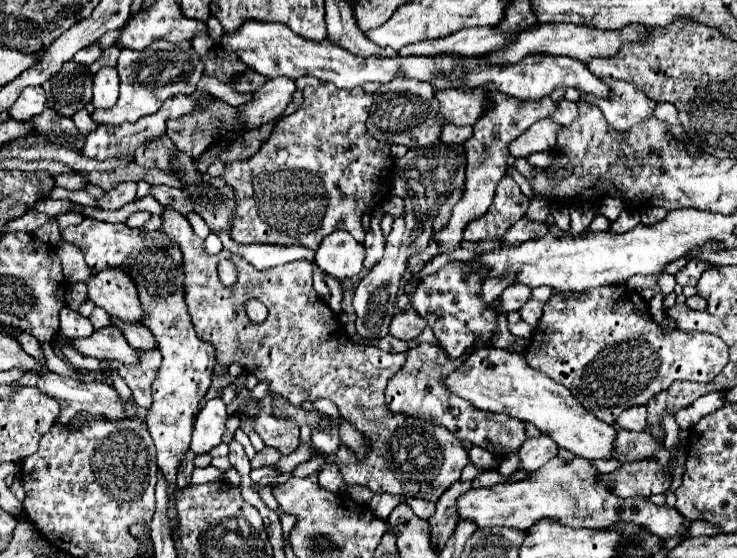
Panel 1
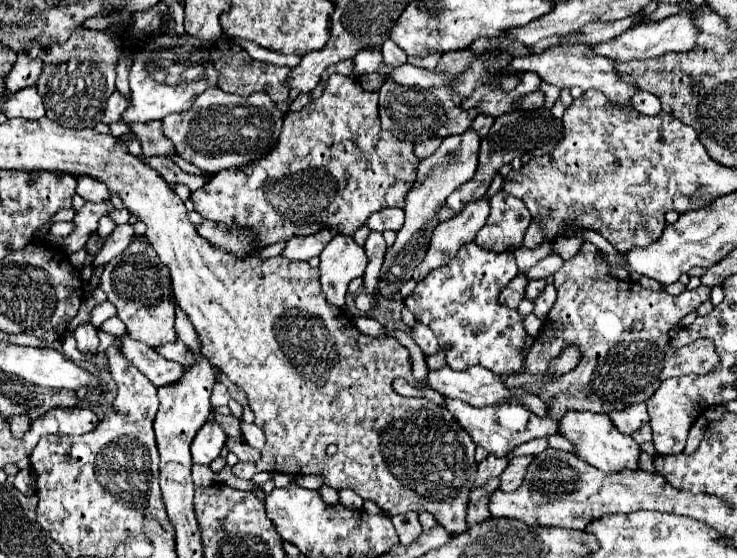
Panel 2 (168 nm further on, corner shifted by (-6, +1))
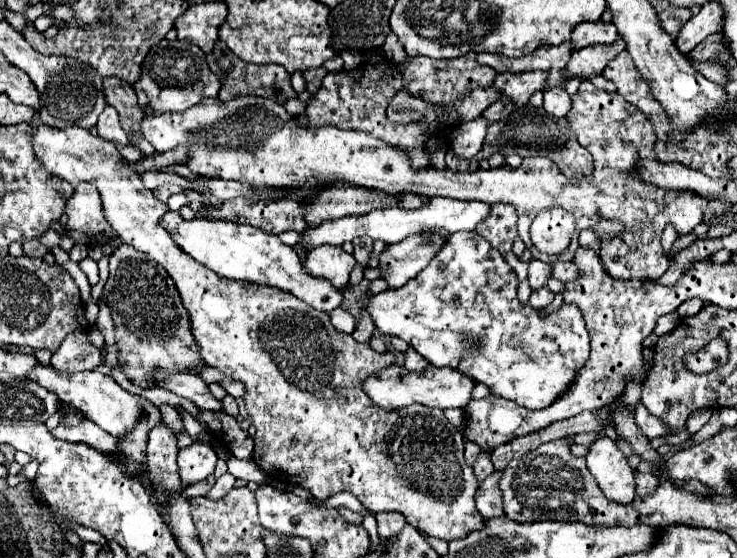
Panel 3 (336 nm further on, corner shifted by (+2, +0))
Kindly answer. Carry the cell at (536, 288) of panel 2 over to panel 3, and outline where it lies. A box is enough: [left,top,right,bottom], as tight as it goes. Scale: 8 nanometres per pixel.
[528,259,550,289]

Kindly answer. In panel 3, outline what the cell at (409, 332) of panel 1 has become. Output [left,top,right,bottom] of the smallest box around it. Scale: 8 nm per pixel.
[404,347,428,371]

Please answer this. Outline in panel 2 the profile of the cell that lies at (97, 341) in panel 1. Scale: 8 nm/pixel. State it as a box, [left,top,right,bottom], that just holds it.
[120,332,184,388]

